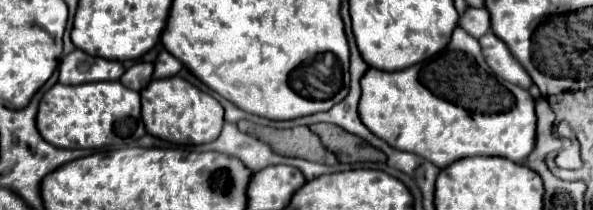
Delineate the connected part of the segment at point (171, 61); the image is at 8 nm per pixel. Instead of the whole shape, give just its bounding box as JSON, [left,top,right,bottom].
[154,51,182,79]

